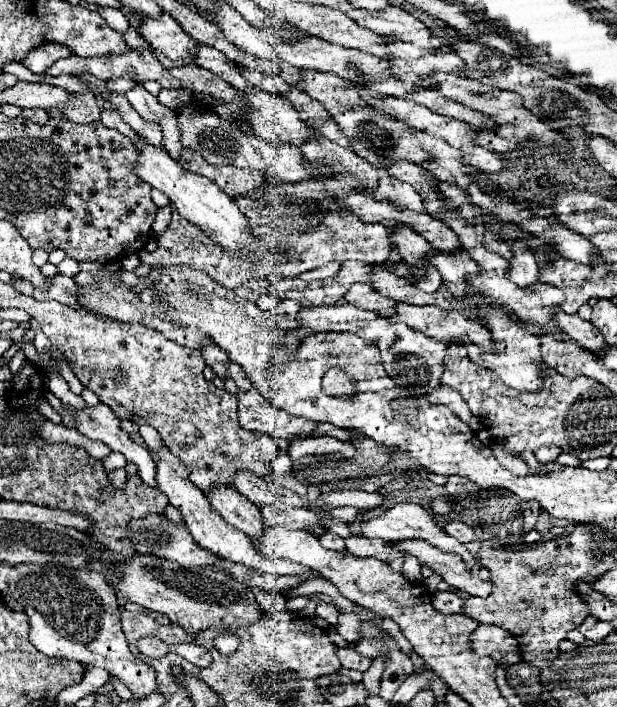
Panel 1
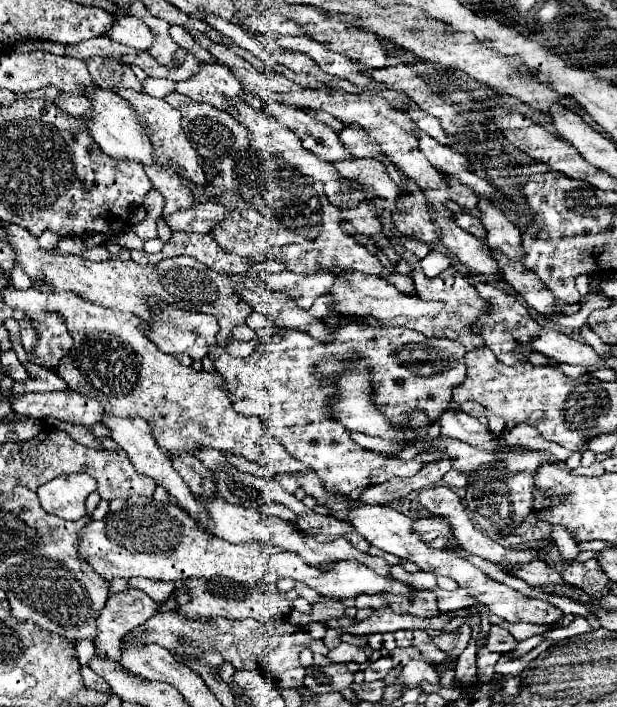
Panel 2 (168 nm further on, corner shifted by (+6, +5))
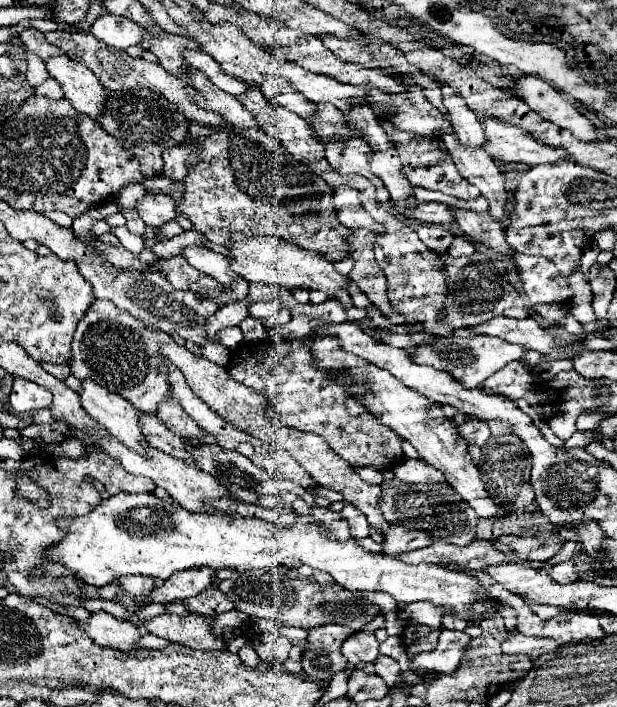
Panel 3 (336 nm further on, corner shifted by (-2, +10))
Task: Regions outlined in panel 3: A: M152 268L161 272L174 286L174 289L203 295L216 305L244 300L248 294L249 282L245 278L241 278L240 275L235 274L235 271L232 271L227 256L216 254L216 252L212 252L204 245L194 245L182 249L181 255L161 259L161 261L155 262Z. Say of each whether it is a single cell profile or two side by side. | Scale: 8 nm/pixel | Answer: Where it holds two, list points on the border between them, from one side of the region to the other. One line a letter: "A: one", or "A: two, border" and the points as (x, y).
A: two, border (180, 255), (194, 267), (207, 273), (221, 284), (231, 284), (237, 275)

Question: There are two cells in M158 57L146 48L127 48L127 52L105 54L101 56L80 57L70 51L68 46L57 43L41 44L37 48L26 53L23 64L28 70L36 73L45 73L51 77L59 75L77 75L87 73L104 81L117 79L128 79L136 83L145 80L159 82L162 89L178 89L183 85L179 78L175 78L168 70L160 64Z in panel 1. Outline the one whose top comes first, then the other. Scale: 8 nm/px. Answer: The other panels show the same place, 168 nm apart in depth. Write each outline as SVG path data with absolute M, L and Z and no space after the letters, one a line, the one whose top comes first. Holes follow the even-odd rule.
M45 43L27 52L23 64L31 72L45 73L56 61L66 58L70 54L73 54L73 52L70 51L68 46Z
M127 48L127 52L105 54L101 56L80 57L76 54L70 54L50 66L45 74L51 77L59 75L77 75L77 73L87 73L104 81L114 81L117 79L128 79L136 83L142 83L145 80L154 80L159 82L162 89L178 89L183 85L179 78L175 78L168 70L160 64L158 57L151 50L146 48Z

